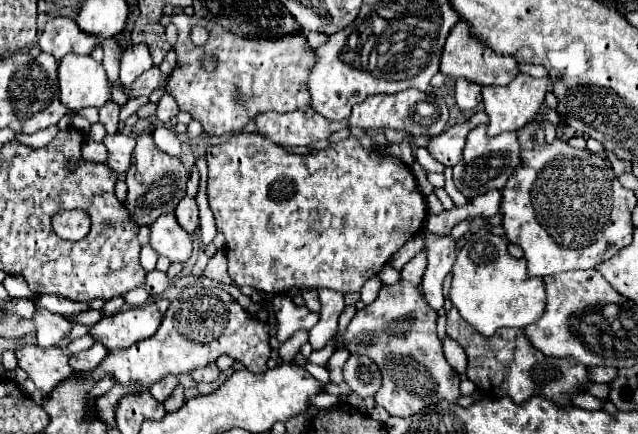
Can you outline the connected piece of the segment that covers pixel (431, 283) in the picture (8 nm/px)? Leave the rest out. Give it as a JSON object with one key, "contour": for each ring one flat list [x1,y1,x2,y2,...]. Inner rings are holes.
{"contour":[[427,228,419,230,419,236,425,240,425,254,427,254,427,270,423,274,423,290,425,290,425,300,433,310,443,308,443,280,451,272,453,262,455,262,455,238,451,234,435,234,429,232]]}

